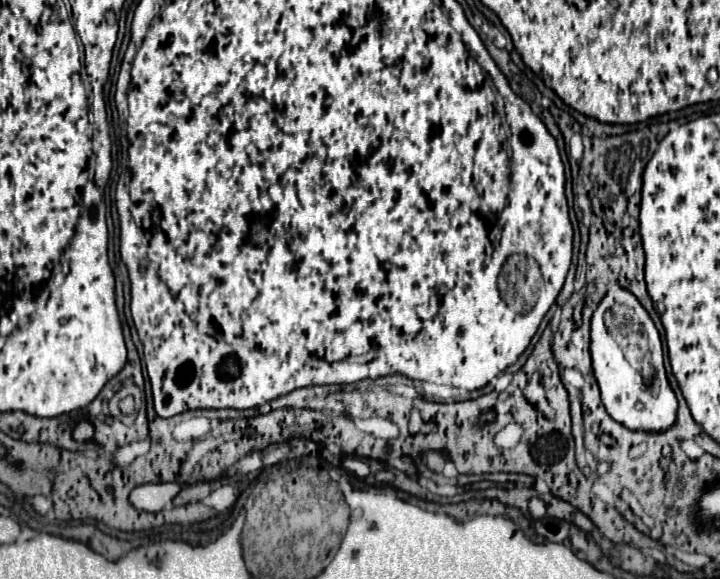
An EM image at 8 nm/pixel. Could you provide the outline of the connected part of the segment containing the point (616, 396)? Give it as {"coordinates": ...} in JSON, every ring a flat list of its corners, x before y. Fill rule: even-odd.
{"coordinates":[[608,291,604,295,604,299,600,301,600,305,596,307,594,315,592,315,592,323,590,323,590,355,592,355,592,371,594,377,598,381,600,387,600,395,602,395,602,403,606,407,606,413,616,419,618,423,624,423,624,427,628,429,642,429,642,431,664,431,668,427,672,427,672,423,676,421,676,395,668,385,666,379,666,371,664,371,664,357,662,357,662,343,660,343,660,335,650,319,650,315,646,313,646,309,640,305,640,301,632,295,632,293,624,293,624,291],[614,303,626,303,628,307,634,307,634,311,638,311,638,321,644,327,644,337,648,339,648,351,650,351,650,365,652,365,652,373,648,377,644,377,642,373,638,373,622,355,622,349,618,347,618,343,608,335,606,327,604,327,604,313,614,305]]}

